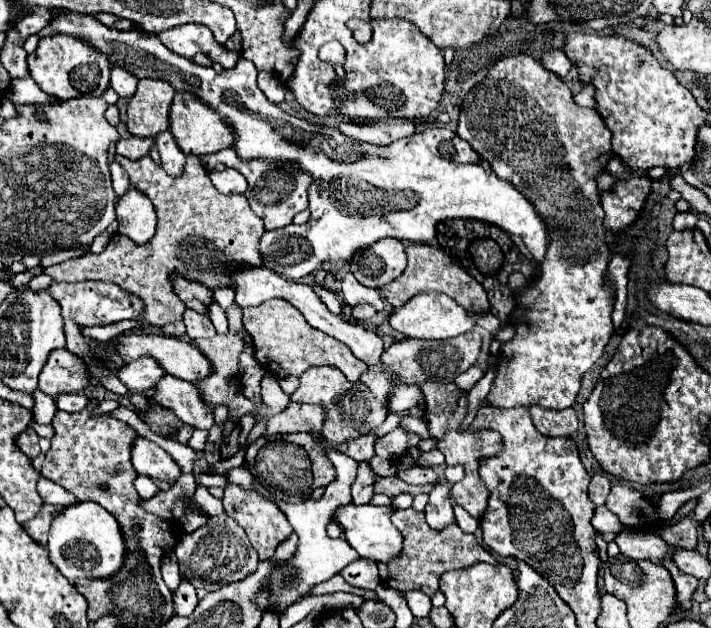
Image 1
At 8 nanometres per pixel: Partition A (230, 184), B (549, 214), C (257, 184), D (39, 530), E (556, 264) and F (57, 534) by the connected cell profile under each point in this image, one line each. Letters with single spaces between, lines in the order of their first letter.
A
B E
C
D
F

